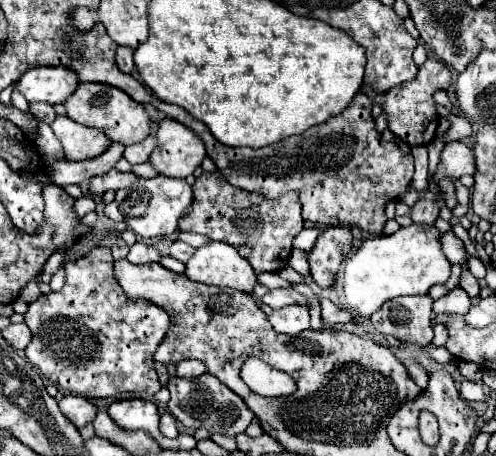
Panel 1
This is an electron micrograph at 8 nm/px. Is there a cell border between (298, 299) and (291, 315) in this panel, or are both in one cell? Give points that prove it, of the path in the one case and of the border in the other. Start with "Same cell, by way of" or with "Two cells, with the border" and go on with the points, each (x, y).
Two cells, with the border (259, 304), (268, 305), (273, 309), (280, 309), (281, 307), (286, 307), (287, 305), (308, 305)

